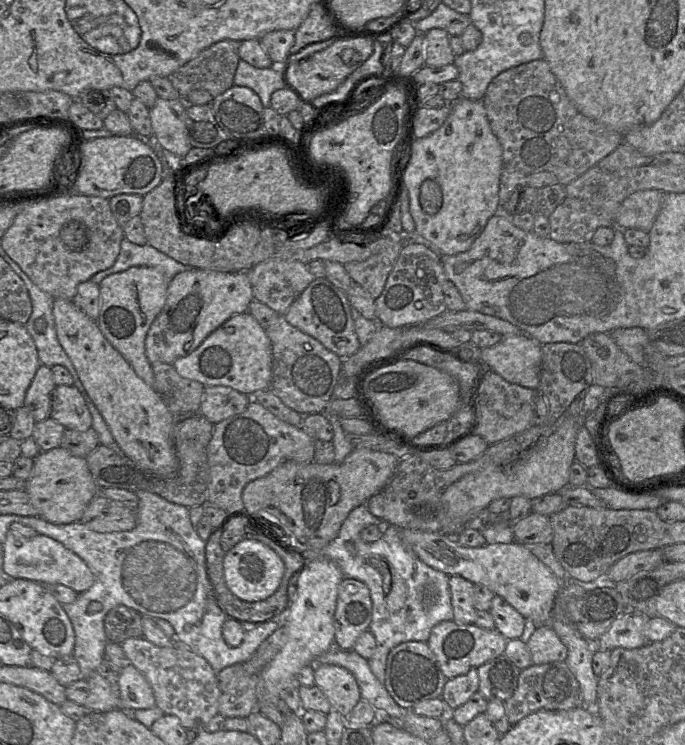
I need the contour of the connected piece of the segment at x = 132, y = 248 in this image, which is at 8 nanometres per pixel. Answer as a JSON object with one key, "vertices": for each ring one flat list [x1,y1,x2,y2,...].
{"vertices":[[124,237,121,241,120,252,114,265,94,274,90,280,99,285,104,278,111,274,123,272,131,267,138,266,152,267,160,270,169,279,172,279,181,272,194,269,177,262,148,244,144,246,136,245]]}

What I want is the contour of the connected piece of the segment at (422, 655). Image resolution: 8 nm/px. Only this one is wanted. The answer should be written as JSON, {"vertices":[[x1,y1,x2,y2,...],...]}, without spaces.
{"vertices":[[403,642,388,654,384,686,402,708,411,709,420,702,441,698,447,681,426,642]]}

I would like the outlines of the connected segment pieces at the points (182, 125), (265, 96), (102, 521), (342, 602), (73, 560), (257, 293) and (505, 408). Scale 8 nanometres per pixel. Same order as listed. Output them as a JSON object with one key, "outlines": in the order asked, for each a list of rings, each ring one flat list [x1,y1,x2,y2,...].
{"outlines":[[[158,98,154,106,149,108,153,137,174,158,184,157,192,148,188,141,186,128,186,107,185,100,181,98,174,100]],[[240,59,234,85,251,89,259,96,263,107,269,108,273,92,287,87,282,68,284,66,273,65,270,68,259,69]],[[96,495,86,507,81,522,100,533,130,531,136,526,136,510]],[[343,578,333,616,335,647,351,650,357,638,369,630,372,602,368,587,361,581]],[[9,529,1,551,3,554,1,571,7,578,25,579,39,584,60,584,78,594,90,589,95,582,92,570,79,556,60,542,45,535,37,534,35,537,26,538,10,532]],[[268,259,248,271,254,300,264,303,279,315,284,315,291,304,316,279,306,264,295,260]],[[482,367,472,395,476,424,472,435,481,436,489,445,523,432,532,425,534,399,537,390,510,383,497,373]]]}

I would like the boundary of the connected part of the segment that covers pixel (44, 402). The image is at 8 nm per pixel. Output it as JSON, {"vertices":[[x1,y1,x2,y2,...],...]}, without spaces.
{"vertices":[[40,365,24,399,24,406,29,409,36,423,50,418,55,387,51,368]]}

